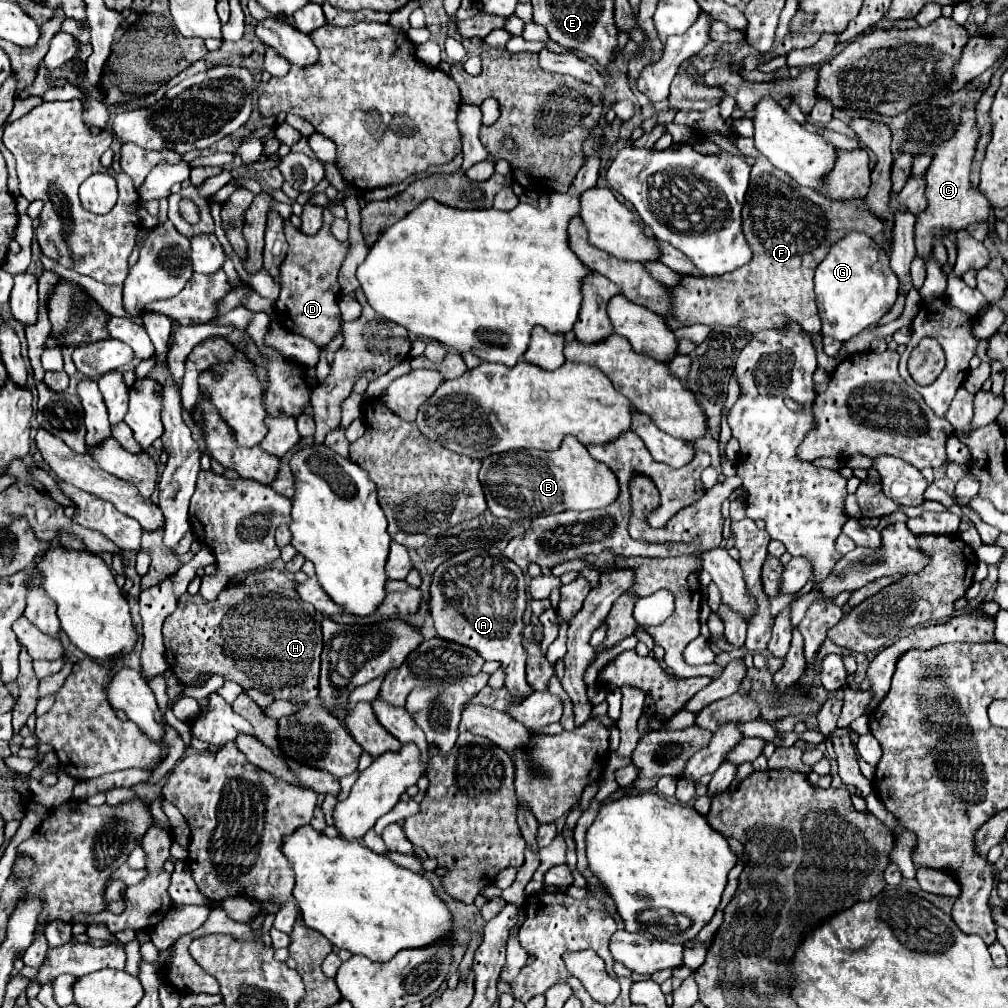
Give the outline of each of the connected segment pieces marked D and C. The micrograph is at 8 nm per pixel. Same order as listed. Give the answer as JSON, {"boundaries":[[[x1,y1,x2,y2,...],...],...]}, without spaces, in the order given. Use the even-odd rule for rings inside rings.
{"boundaries":[[[330,208,323,210,323,225,318,234,306,236,298,228,290,224,290,220,284,220,284,234,288,242,288,254,280,266,282,272,282,292,276,302,278,318,282,326,290,332,296,332,300,336,310,338,320,348,324,348,338,332,342,320,340,320,340,308,338,308,338,270,348,254,348,244,338,242,332,232,330,224,334,220,334,214]],[[968,102,964,104,962,112,960,112,960,124,956,126,956,134,946,140,944,144,940,144,940,148,936,150,936,156,928,168,926,180,926,192,928,192,928,208,924,212,918,214,916,220,916,250,918,256,928,256,932,254,932,240,934,234,940,236,940,232,944,228,952,230,954,226,968,226,968,224,976,224,976,222,984,222,990,214,990,202,988,198,970,184,968,176,970,176,970,164,974,158,974,150,978,144,980,132,976,126,976,104]]]}

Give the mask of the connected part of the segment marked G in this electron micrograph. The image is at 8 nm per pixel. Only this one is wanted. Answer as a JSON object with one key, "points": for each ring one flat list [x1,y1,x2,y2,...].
{"points":[[852,232,830,246,826,258,816,268,814,284,816,284,816,306,822,318,822,334,834,336,840,342,848,342,850,338,858,336,864,328,876,324,896,302,896,274,890,268,888,254,870,236,860,232]]}

